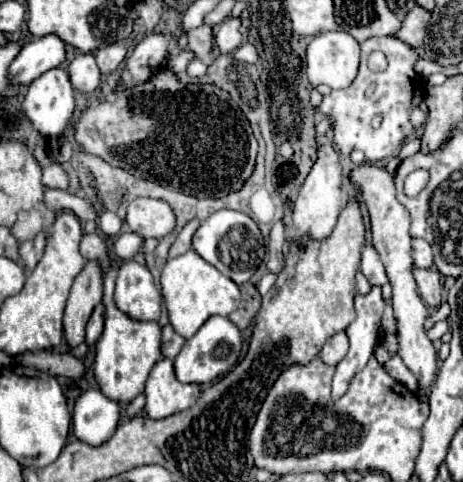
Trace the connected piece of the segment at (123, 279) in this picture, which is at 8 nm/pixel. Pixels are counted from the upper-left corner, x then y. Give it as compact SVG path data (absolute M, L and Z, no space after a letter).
M128 260L120 266L114 292L116 306L138 322L158 322L162 308L162 294L154 286L150 270L138 262Z

